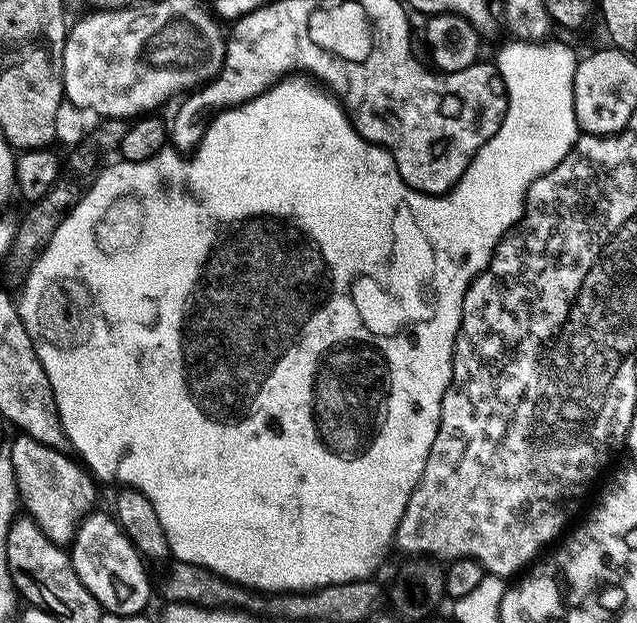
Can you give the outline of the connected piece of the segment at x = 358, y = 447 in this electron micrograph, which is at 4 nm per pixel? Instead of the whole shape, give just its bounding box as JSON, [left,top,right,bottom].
[16,40,580,591]

